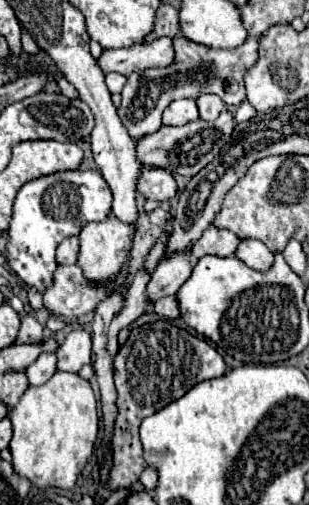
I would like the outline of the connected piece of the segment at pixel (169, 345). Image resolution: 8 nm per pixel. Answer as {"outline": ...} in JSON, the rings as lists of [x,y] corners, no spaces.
{"outline":[[[157,320],[131,328],[129,340],[119,348],[115,356],[115,388],[117,388],[117,406],[119,416],[115,422],[113,436],[113,468],[111,468],[111,486],[131,488],[139,480],[139,474],[145,470],[143,446],[139,440],[139,424],[143,418],[159,412],[173,400],[185,396],[195,384],[217,378],[227,372],[227,364],[221,354],[211,348],[203,338],[195,336],[191,330],[179,328],[171,320]]]}

